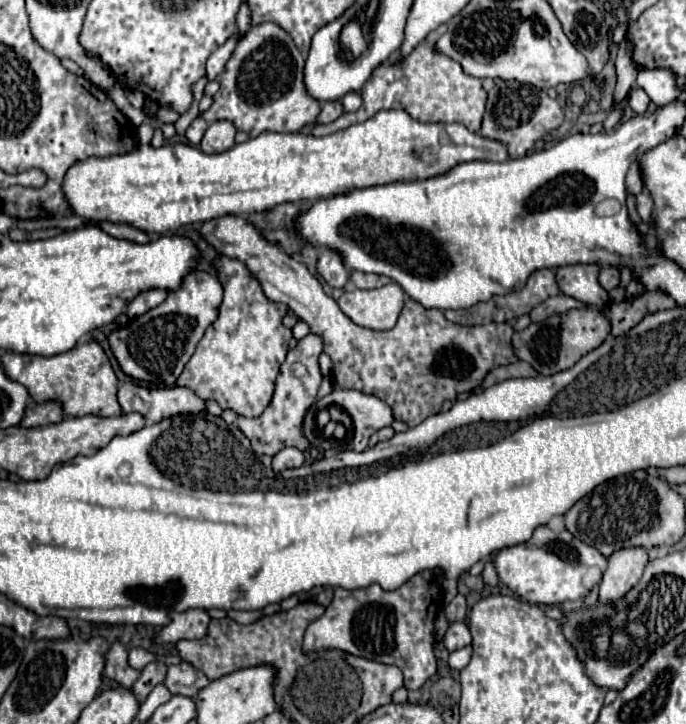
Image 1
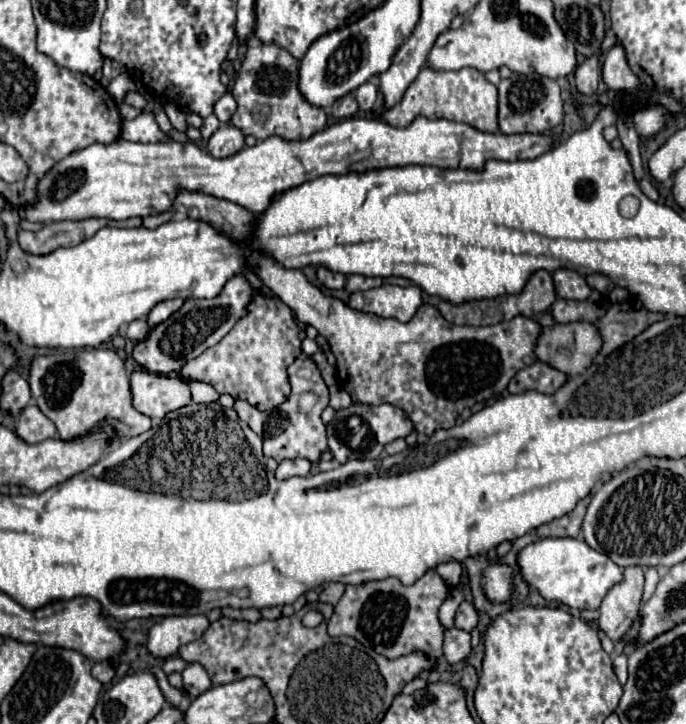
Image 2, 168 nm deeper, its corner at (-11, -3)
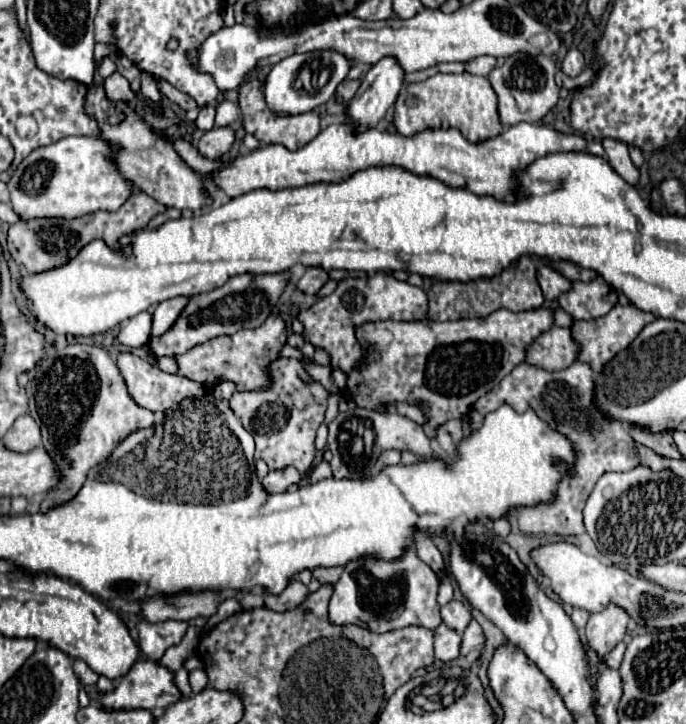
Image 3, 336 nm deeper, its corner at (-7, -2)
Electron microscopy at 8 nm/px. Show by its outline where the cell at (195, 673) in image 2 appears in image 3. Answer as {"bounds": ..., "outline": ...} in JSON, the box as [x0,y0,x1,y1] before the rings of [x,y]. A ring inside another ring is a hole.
{"bounds":[189,669,207,693],"outline":[[[195,669],[189,673],[189,683],[191,683],[191,689],[193,693],[199,693],[207,687],[207,673],[203,669]]]}

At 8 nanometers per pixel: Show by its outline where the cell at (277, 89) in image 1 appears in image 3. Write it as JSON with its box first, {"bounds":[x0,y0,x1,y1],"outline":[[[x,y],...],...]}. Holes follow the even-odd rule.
{"bounds":[239,79,321,151],"outline":[[[249,79],[247,83],[241,85],[241,89],[239,89],[239,109],[241,109],[241,123],[243,123],[245,131],[251,133],[253,137],[257,137],[263,145],[279,143],[279,145],[295,151],[295,149],[307,145],[321,129],[319,127],[319,115],[315,111],[301,113],[301,115],[289,115],[289,117],[273,115],[265,105],[261,83],[257,79]]]}

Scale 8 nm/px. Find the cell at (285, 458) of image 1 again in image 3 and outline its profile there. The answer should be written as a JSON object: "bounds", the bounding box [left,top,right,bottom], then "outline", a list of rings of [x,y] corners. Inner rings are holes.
{"bounds":[261,467,301,495],"outline":[[[287,467],[283,471],[269,471],[269,475],[261,481],[261,485],[269,495],[273,495],[273,493],[287,491],[289,487],[297,485],[299,481],[301,481],[301,473],[293,467]]]}

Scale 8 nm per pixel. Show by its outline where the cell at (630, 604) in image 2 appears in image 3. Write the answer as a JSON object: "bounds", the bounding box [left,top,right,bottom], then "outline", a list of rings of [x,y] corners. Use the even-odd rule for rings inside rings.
{"bounds":[585,605,629,665],"outline":[[[609,605],[601,613],[593,613],[589,617],[589,623],[585,627],[585,639],[589,647],[597,653],[601,665],[603,655],[607,655],[619,641],[625,639],[627,623],[629,615],[617,605]]]}

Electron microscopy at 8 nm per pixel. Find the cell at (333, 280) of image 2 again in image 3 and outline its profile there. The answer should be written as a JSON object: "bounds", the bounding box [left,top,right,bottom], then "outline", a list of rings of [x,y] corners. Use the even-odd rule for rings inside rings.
{"bounds":[297,267,329,295],"outline":[[[309,267],[305,275],[297,281],[297,289],[309,295],[315,295],[327,281],[329,281],[327,271],[323,271],[321,267]]]}

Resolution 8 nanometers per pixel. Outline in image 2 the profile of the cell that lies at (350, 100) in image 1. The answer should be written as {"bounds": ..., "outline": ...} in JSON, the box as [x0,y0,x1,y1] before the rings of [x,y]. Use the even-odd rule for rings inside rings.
{"bounds":[355,80,377,112],"outline":[[[371,80],[355,90],[355,98],[357,98],[357,104],[359,104],[361,112],[371,112],[373,104],[375,104],[375,94],[377,94],[377,90],[375,90]]]}

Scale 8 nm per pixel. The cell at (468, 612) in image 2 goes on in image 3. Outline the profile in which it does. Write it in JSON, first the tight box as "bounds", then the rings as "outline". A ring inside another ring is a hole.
{"bounds":[441,599,471,633],"outline":[[[453,599],[441,607],[441,619],[447,627],[455,629],[457,633],[463,633],[471,621],[471,611],[461,601]]]}

